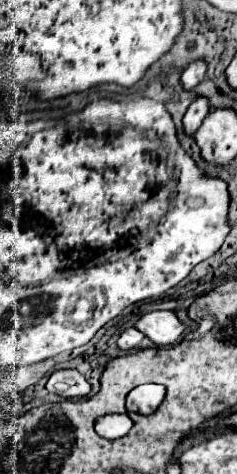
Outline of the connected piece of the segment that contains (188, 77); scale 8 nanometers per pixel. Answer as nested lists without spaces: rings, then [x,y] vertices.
[[[191,63],[181,75],[181,83],[185,91],[195,89],[203,79],[205,79],[205,63]]]

